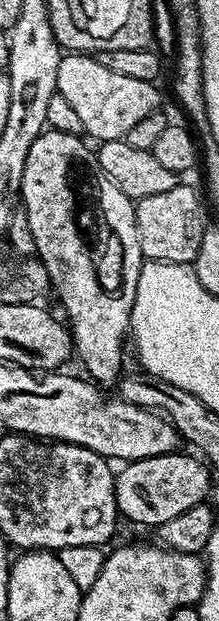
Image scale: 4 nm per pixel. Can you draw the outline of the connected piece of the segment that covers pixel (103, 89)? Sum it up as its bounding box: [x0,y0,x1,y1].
[55,54,160,142]

